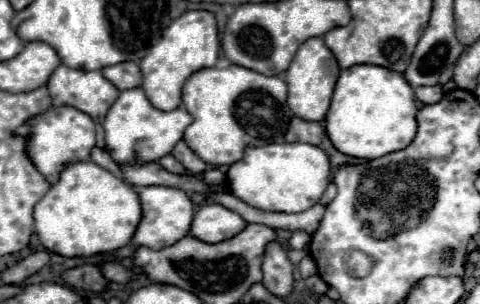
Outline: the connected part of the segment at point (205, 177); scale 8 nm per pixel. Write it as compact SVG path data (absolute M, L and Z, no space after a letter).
M213 168L201 174L201 179L208 185L222 185L226 182L226 175L219 168Z

